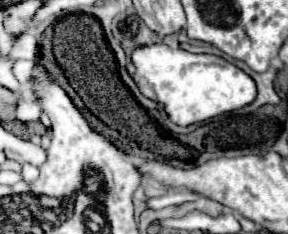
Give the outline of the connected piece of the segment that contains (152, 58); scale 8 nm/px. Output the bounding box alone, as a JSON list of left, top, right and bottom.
[132,44,258,126]

